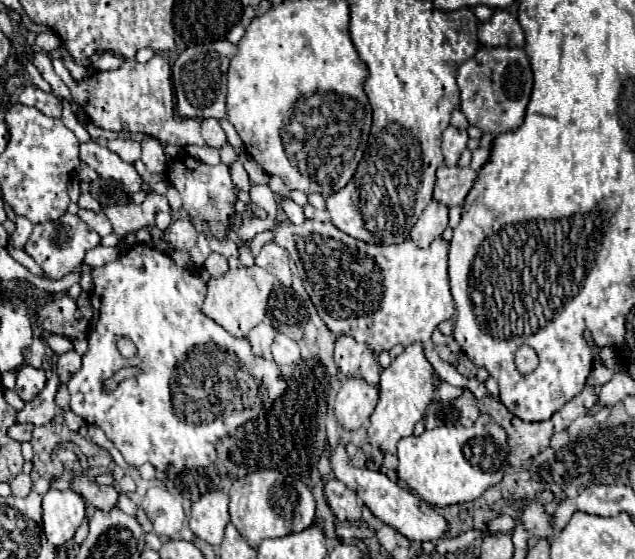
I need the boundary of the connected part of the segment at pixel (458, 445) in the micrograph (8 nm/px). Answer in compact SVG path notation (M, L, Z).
M481 414L471 426L433 428L421 436L399 440L399 478L431 506L451 506L479 498L489 486L497 484L509 470L509 446L505 430Z

